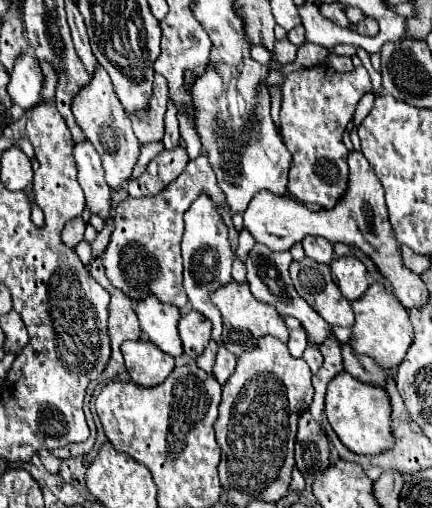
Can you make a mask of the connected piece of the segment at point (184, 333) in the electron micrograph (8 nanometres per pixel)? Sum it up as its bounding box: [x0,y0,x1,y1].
[179,311,211,357]

